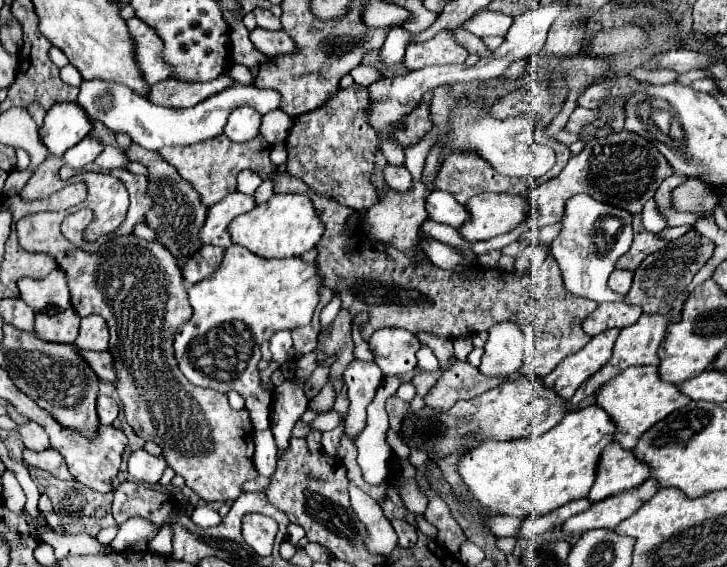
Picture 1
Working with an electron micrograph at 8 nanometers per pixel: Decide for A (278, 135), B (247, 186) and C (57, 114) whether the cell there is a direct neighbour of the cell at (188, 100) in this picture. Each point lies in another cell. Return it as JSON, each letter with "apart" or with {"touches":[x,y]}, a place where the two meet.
{"A":"apart","B":"apart","C":"apart"}

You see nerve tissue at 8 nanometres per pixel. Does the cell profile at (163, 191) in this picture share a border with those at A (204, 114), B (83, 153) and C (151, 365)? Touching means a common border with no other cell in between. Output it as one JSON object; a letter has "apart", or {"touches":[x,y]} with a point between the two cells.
{"A":{"touches":[144,147]},"B":"apart","C":{"touches":[168,250]}}

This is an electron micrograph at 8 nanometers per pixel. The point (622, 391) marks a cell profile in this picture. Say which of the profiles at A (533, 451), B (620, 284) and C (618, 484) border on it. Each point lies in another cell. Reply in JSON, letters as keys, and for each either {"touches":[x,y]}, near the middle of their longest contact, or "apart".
{"A":{"touches":[609,418]},"B":"apart","C":{"touches":[620,446]}}

